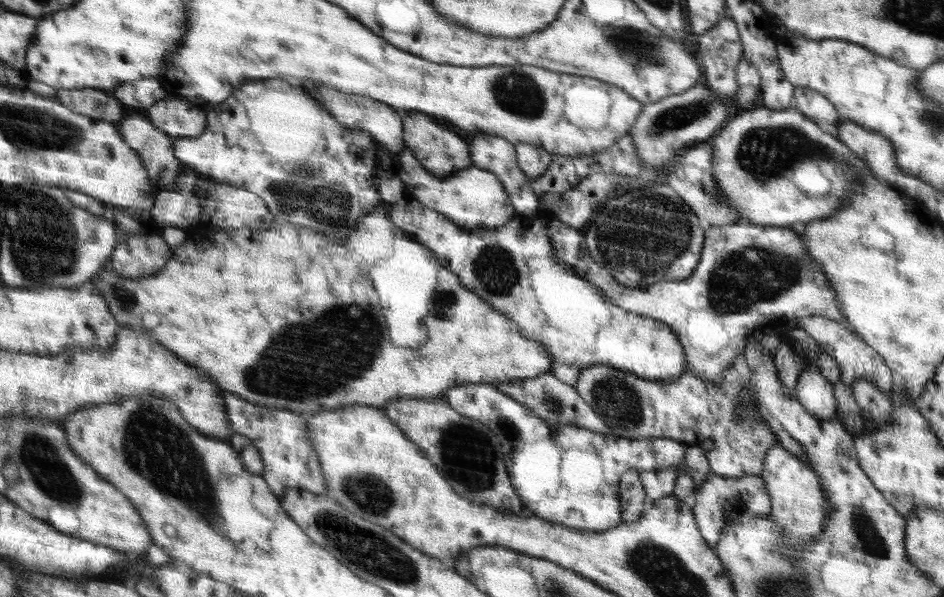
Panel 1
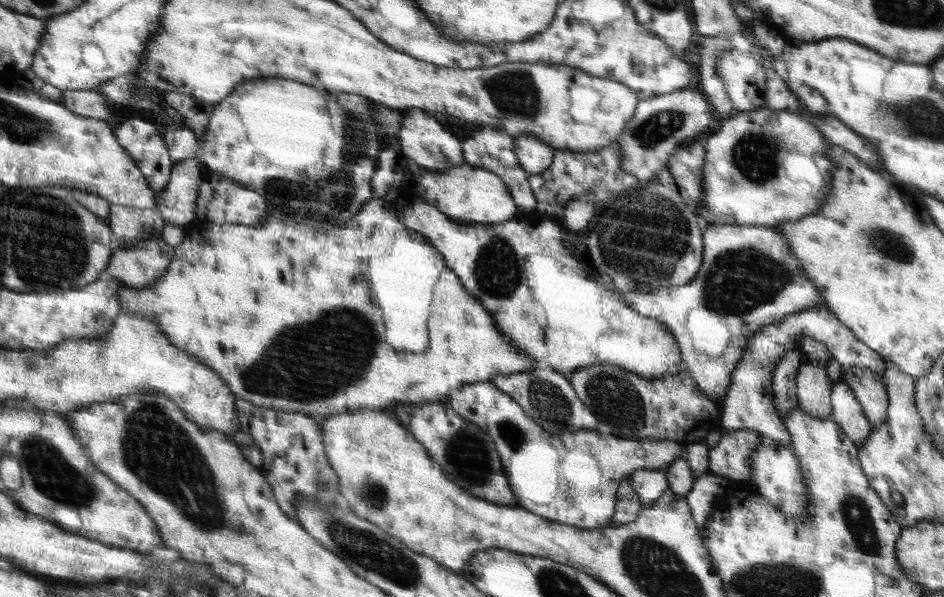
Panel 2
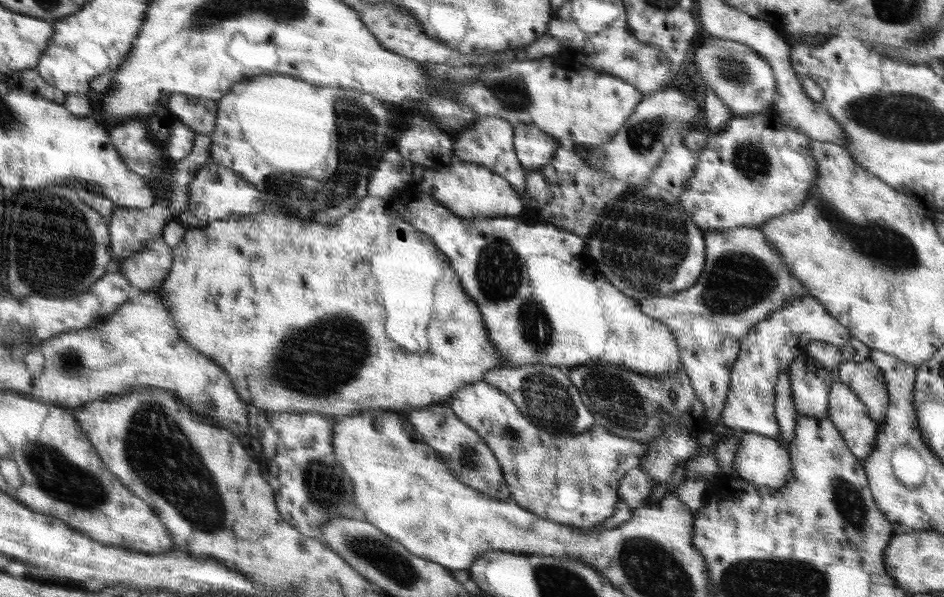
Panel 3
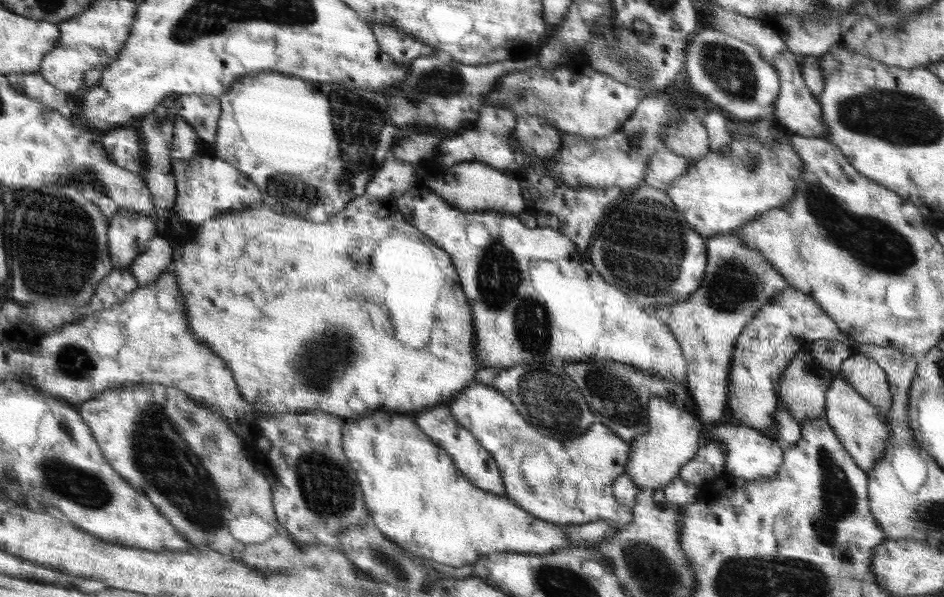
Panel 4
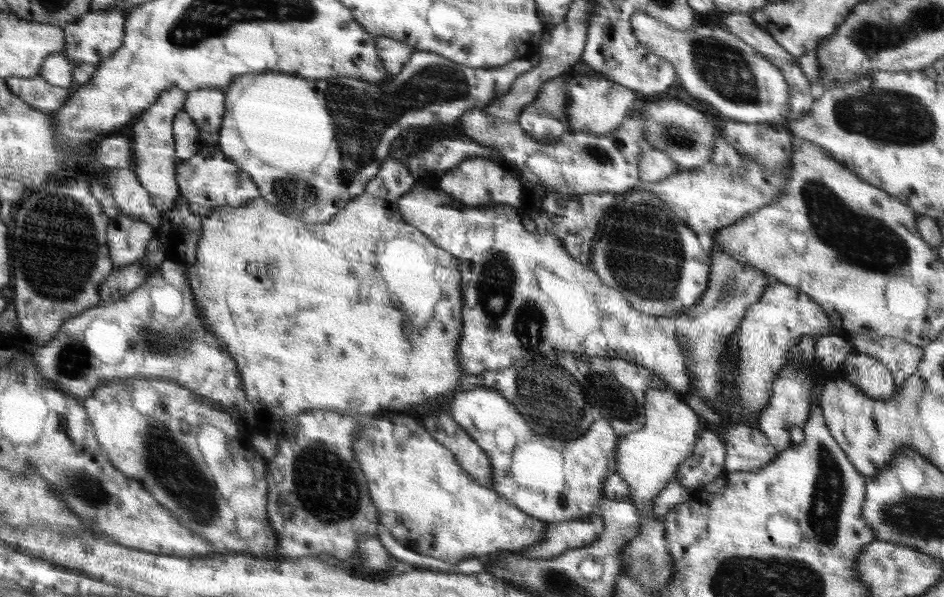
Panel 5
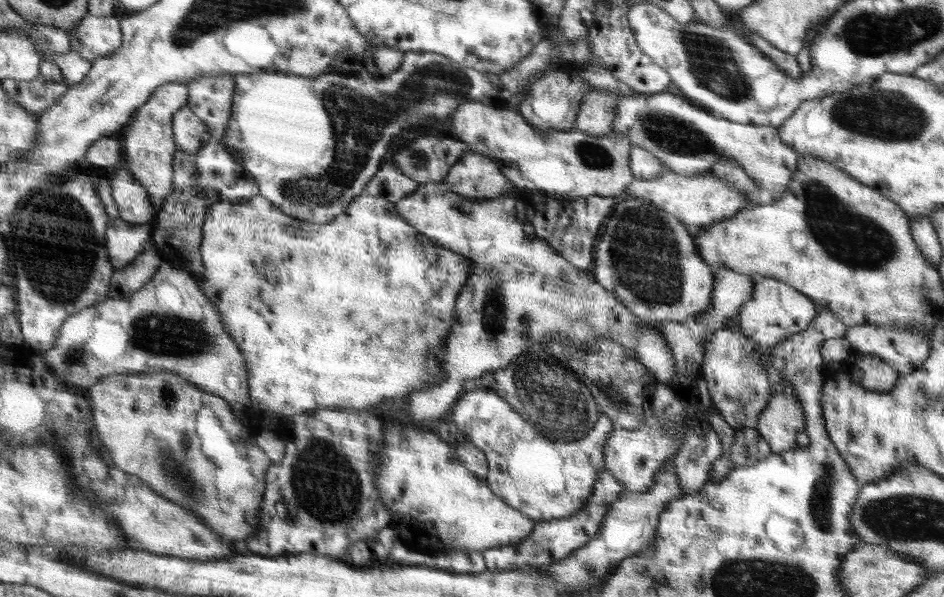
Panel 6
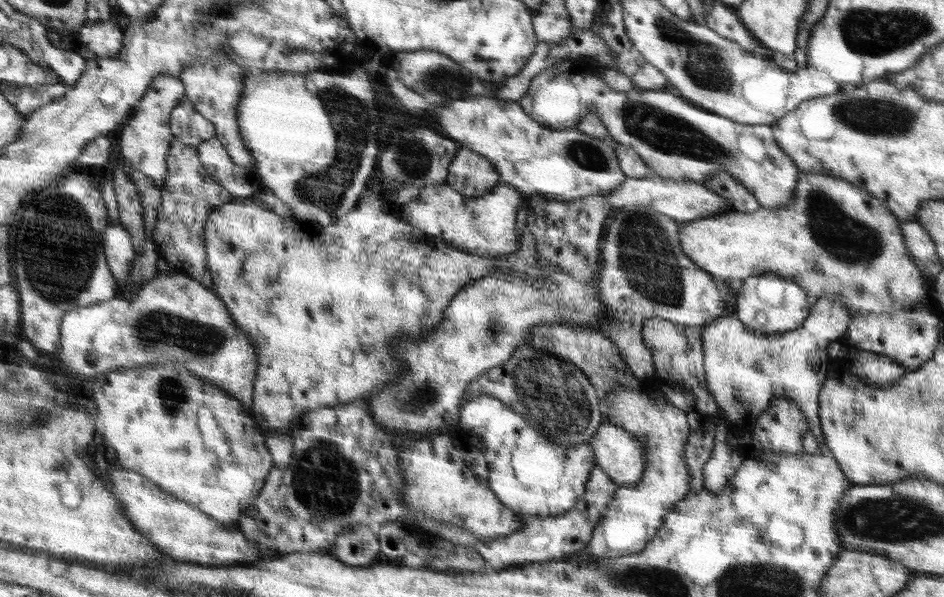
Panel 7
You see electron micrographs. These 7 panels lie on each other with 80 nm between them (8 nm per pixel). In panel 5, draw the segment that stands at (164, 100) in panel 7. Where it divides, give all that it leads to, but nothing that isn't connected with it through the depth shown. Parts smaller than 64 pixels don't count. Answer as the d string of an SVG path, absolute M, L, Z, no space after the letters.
M176 87L167 88L161 92L156 103L141 112L132 126L133 156L136 162L130 169L133 169L138 180L148 189L154 206L161 212L170 210L175 198L179 195L175 175L178 158L173 139L173 119L185 108L187 98L186 91Z

